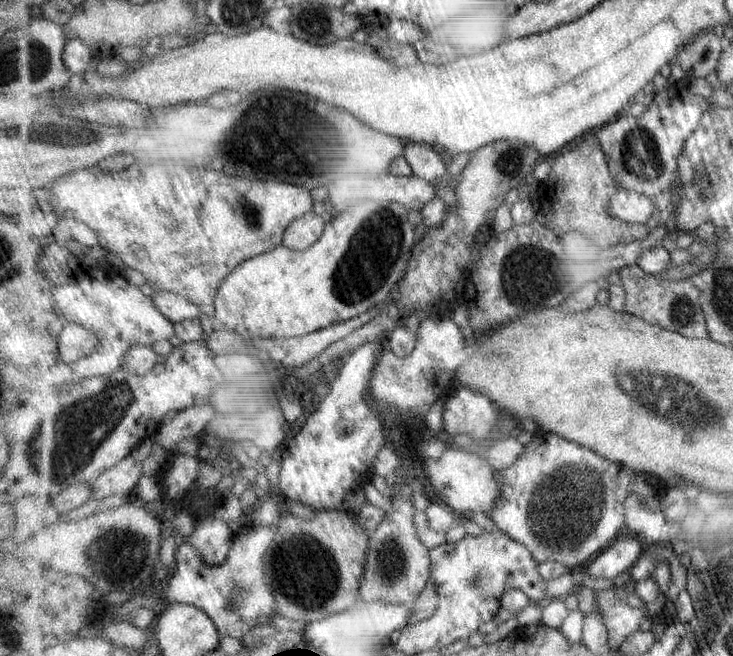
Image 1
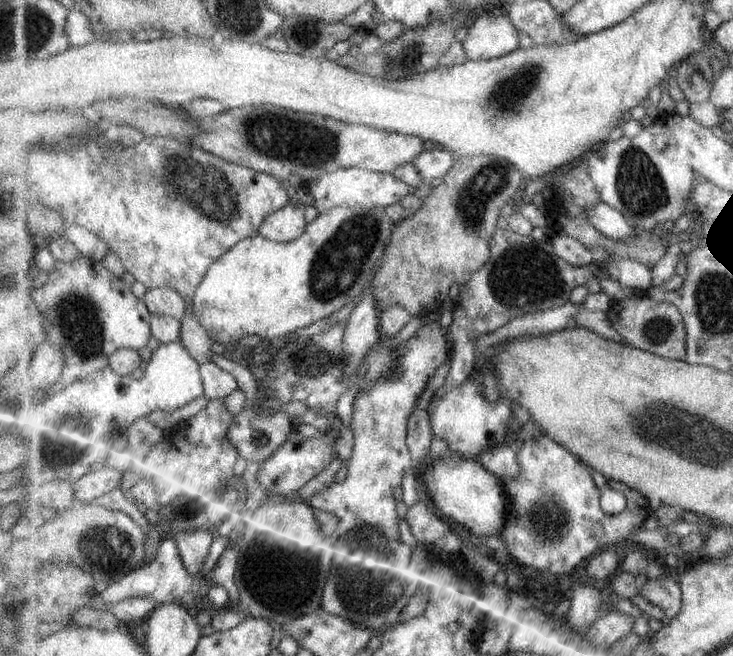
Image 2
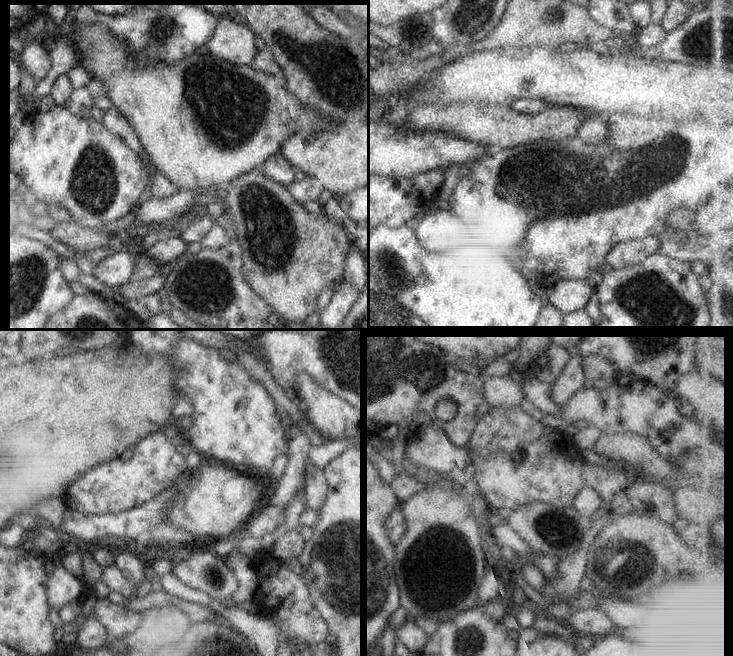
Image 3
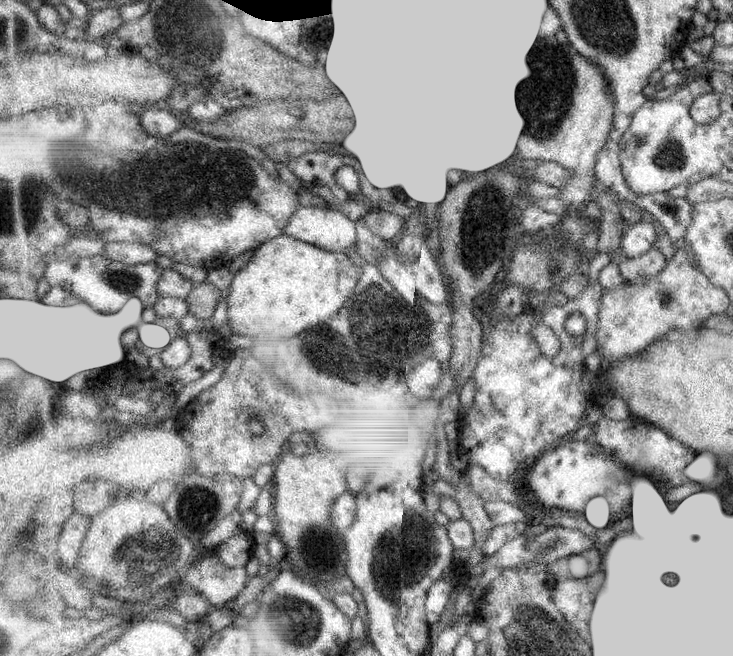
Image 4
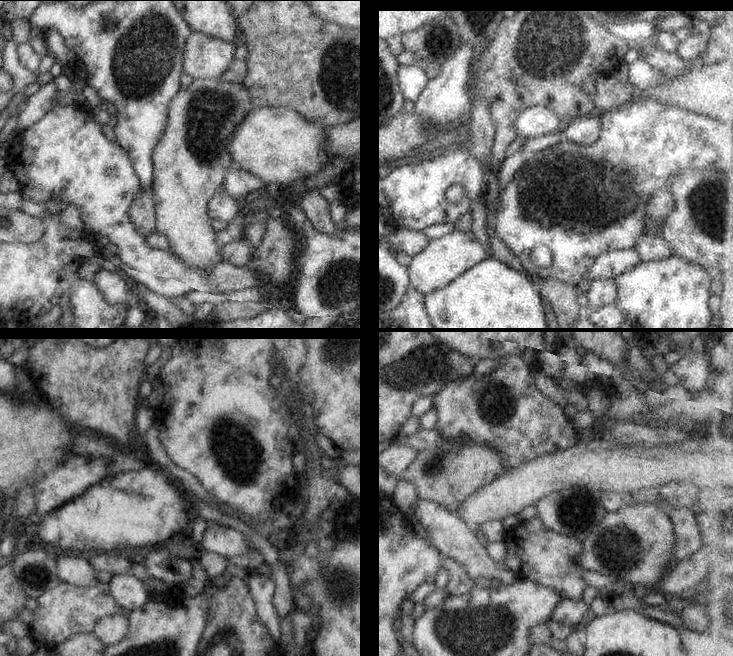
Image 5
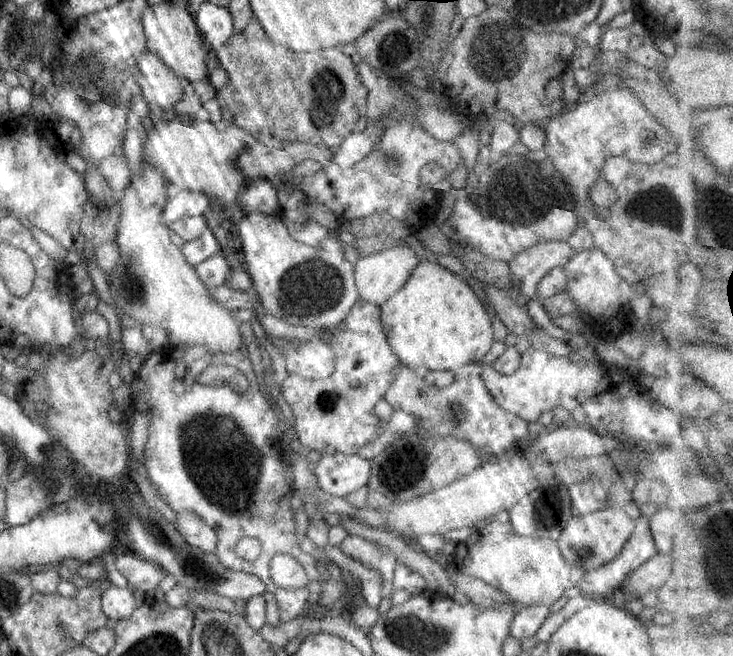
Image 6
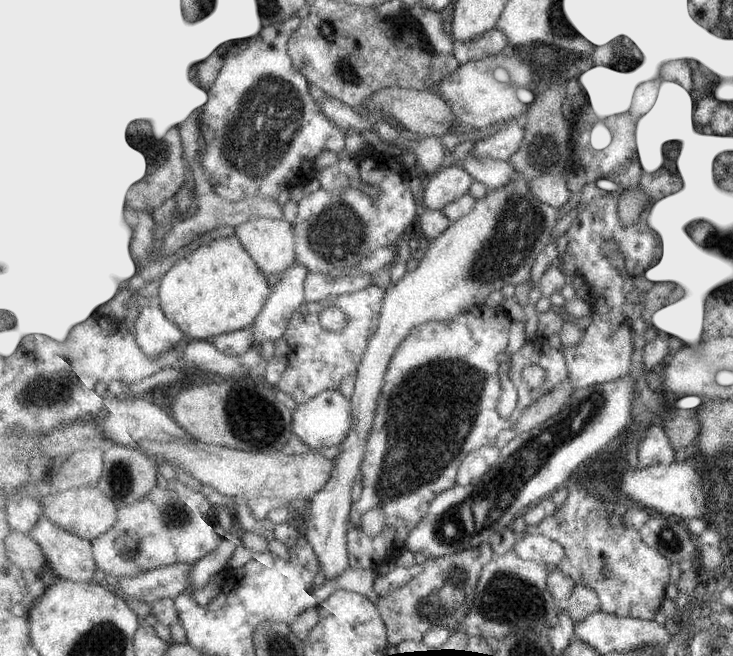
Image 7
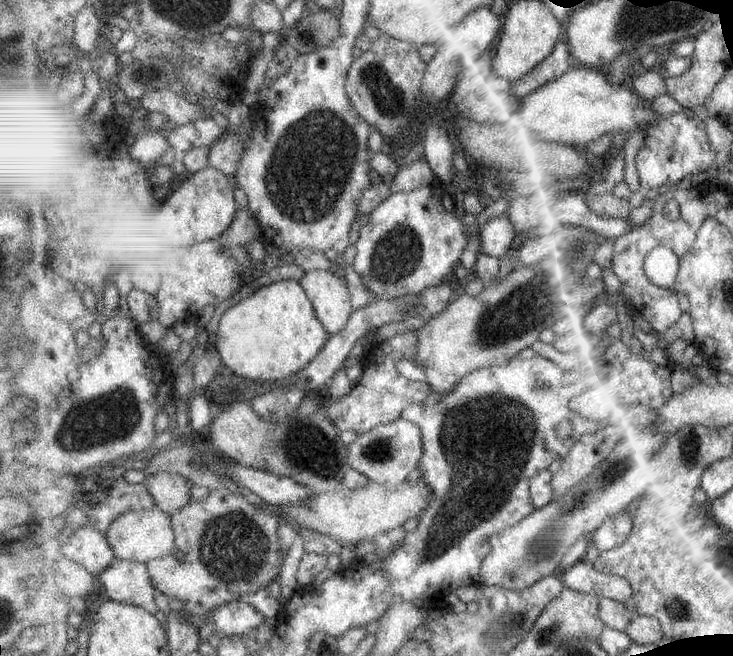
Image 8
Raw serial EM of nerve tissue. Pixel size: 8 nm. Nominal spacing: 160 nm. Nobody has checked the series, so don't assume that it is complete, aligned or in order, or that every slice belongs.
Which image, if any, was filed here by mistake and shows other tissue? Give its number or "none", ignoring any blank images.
none

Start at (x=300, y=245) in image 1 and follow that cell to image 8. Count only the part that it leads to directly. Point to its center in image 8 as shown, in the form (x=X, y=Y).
(x=331, y=295)

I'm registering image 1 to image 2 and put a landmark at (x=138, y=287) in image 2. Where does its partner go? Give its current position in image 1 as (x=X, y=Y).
(x=153, y=286)

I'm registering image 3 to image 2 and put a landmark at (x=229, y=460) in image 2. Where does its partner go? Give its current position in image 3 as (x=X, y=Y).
(x=491, y=473)

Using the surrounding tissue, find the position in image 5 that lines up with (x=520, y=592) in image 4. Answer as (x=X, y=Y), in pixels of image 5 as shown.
(x=226, y=627)

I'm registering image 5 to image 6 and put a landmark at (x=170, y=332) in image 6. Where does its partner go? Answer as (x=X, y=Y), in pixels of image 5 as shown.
(x=193, y=311)

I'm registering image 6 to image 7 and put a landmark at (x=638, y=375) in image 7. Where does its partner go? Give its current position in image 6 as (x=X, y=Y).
(x=20, y=434)

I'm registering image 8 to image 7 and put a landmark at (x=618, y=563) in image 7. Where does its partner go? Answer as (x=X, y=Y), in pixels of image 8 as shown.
(x=682, y=594)

